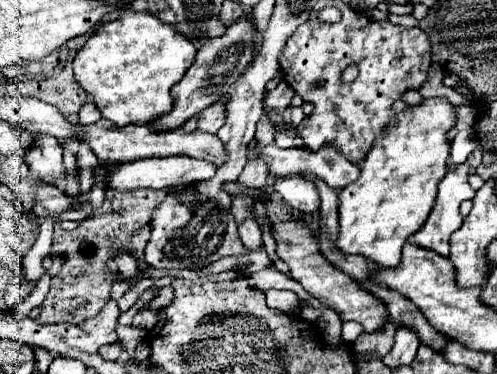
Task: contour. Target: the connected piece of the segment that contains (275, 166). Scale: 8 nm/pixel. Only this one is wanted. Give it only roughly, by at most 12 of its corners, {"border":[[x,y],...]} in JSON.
{"border":[[334,147],[248,149],[268,165],[268,185],[286,175],[316,175],[344,189],[360,167]]}

